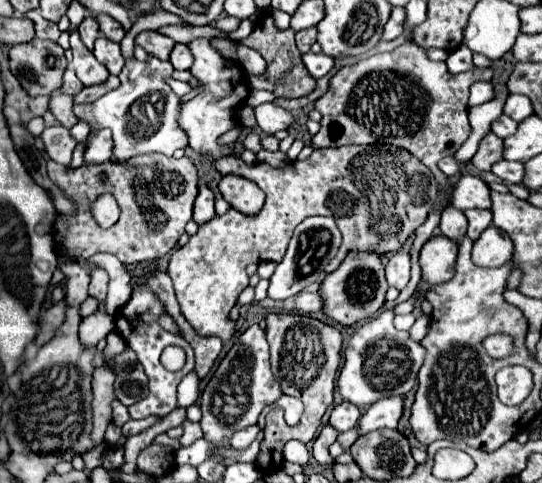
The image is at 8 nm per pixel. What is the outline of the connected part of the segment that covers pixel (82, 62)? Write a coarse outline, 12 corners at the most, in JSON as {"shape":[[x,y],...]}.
{"shape":[[71,31],[71,67],[83,85],[97,85],[109,71]]}

